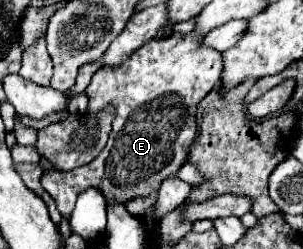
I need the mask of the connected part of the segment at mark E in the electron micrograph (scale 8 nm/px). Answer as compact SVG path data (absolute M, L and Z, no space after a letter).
M195 33L169 35L159 41L151 39L147 45L139 47L139 51L135 51L119 69L99 69L85 89L85 95L89 97L89 115L101 113L107 105L115 107L115 119L111 123L107 145L95 157L95 161L83 165L81 169L45 171L41 177L41 185L55 199L61 217L69 221L77 195L89 187L99 189L107 203L117 201L125 205L137 197L149 197L161 187L165 179L175 179L179 169L189 161L187 149L191 147L197 133L197 105L211 89L219 85L219 69L223 69L219 53L215 53L215 49L199 49L199 37L195 37Z

